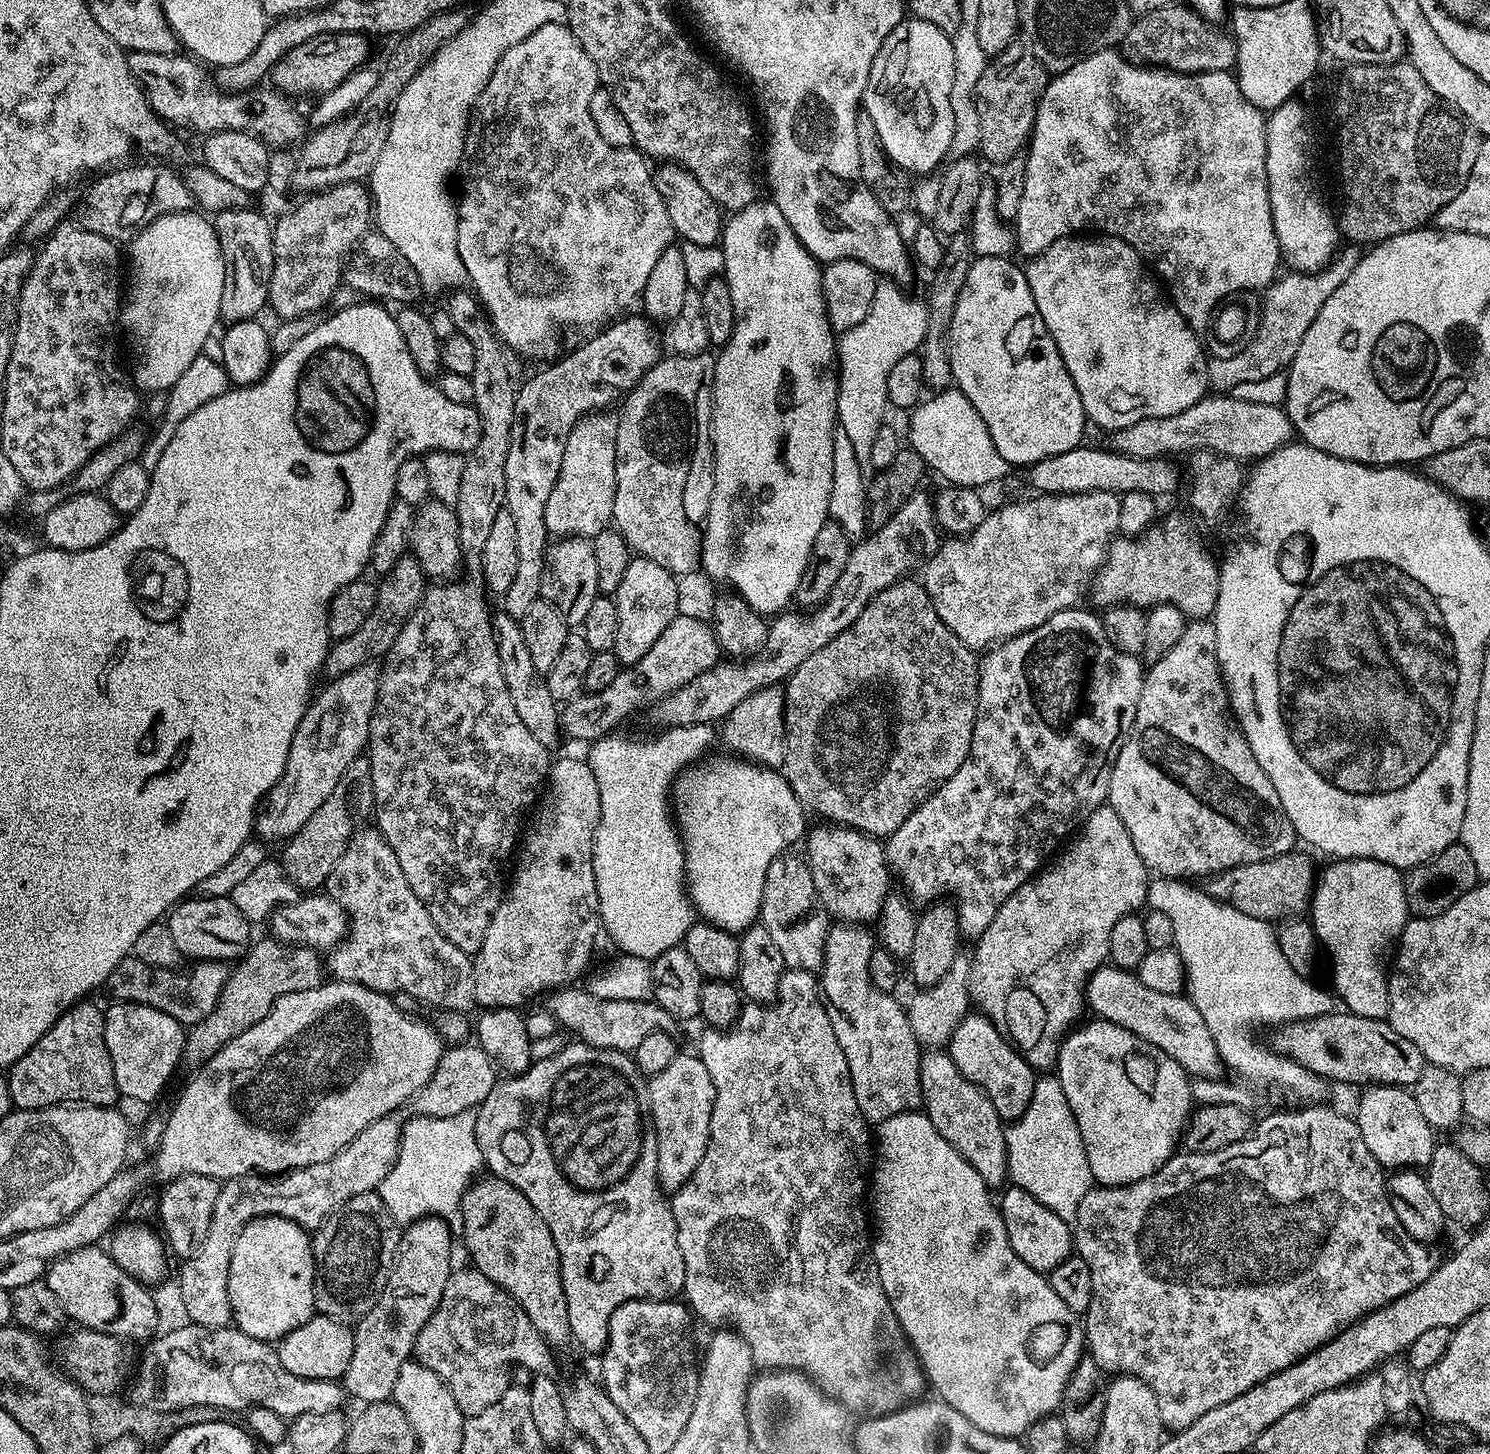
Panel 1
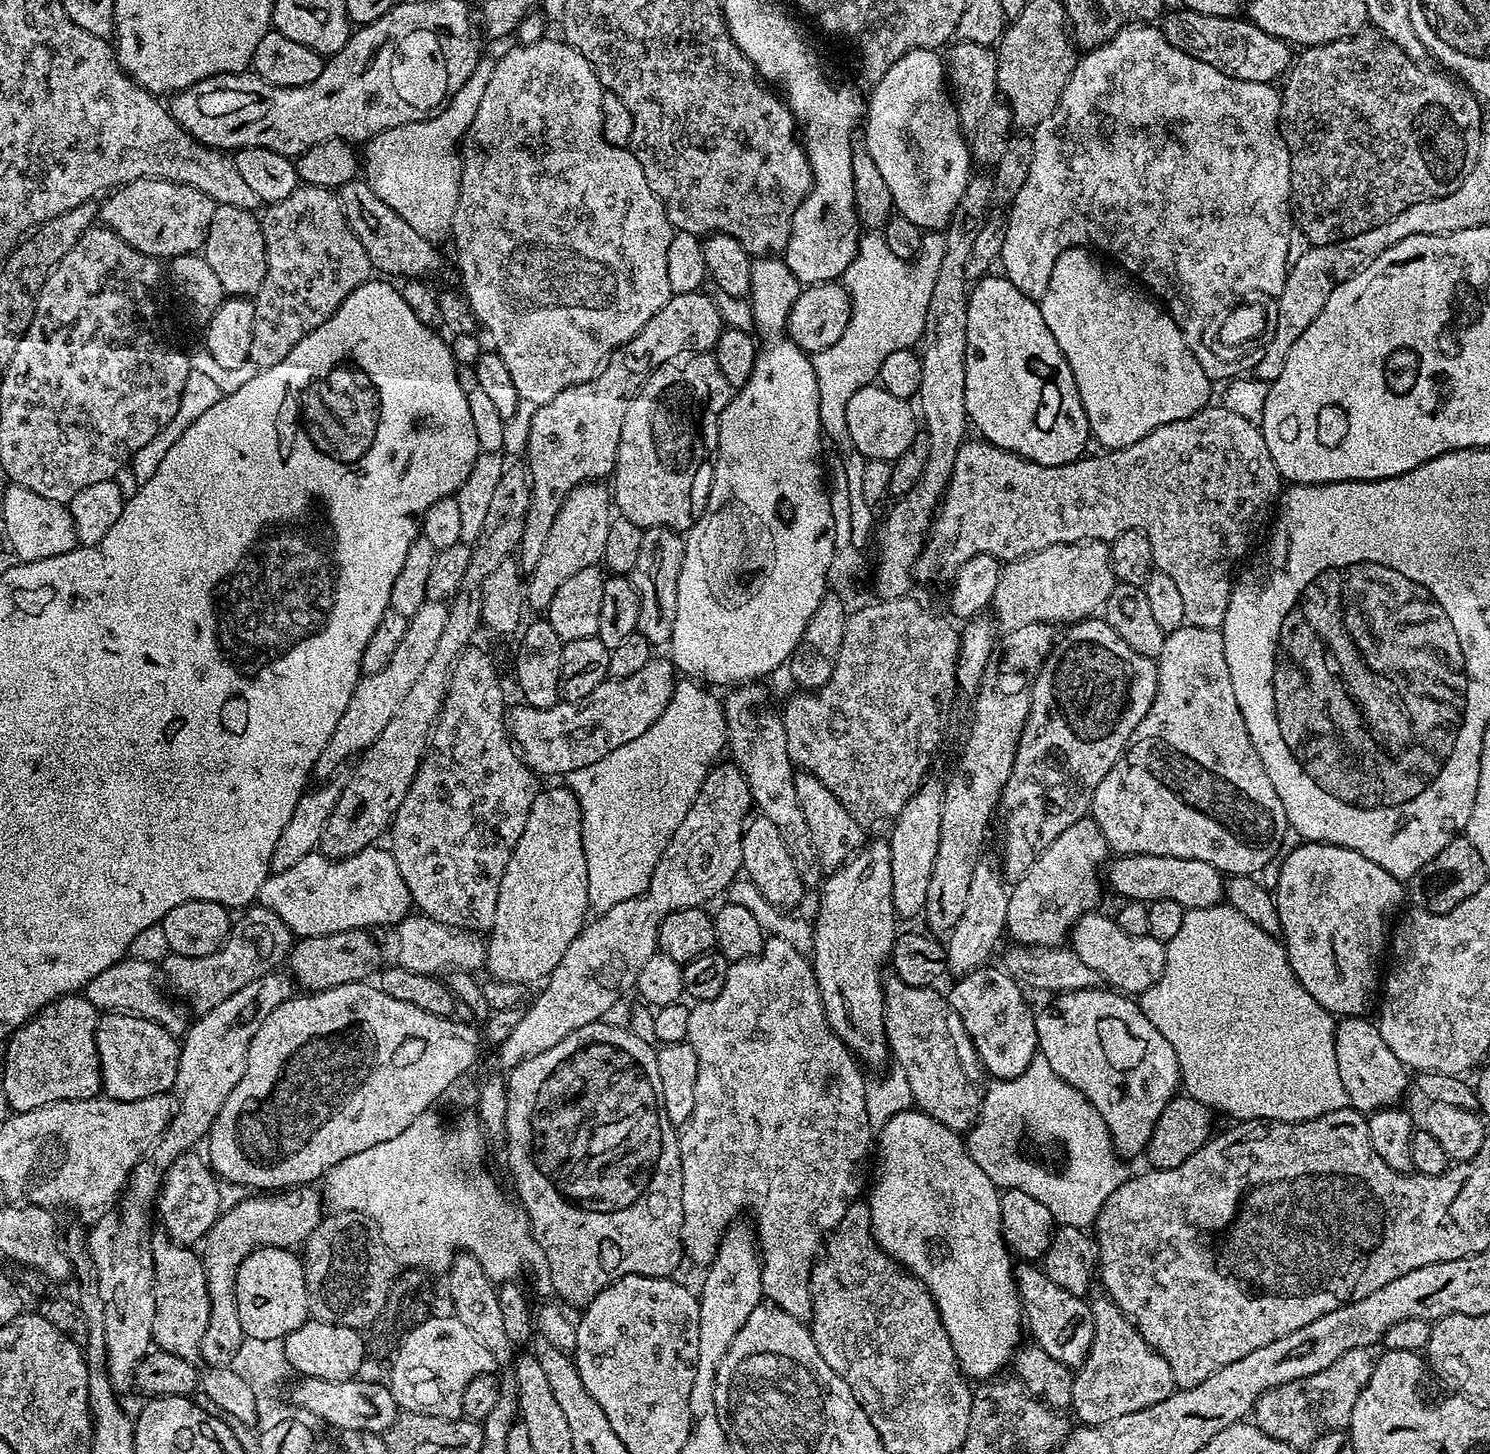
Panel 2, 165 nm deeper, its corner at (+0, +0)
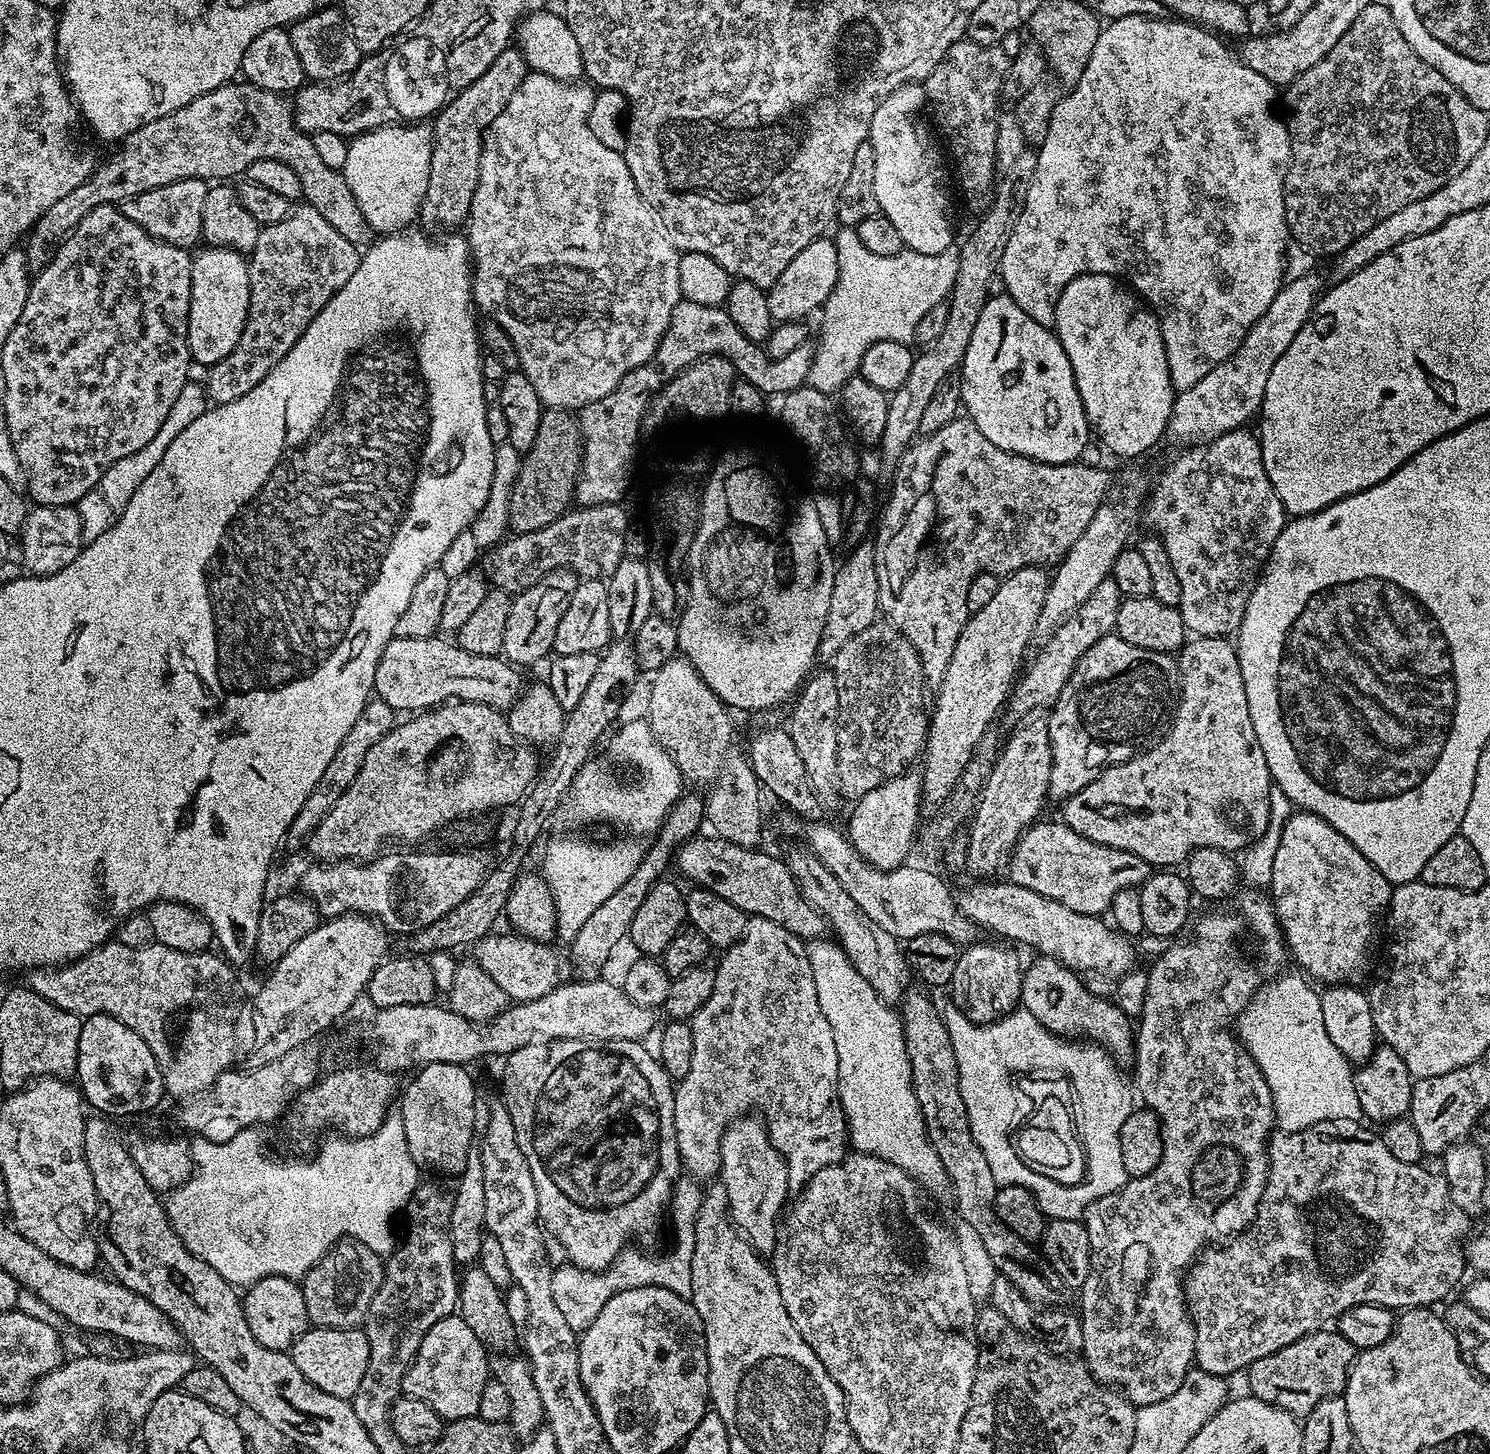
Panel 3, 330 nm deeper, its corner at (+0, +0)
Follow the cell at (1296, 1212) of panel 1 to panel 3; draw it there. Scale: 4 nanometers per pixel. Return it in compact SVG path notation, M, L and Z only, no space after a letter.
M1327 1120L1297 1132L1277 1131L1269 1139L1268 1181L1254 1222L1223 1246L1212 1246L1201 1252L1184 1277L1184 1299L1196 1327L1195 1367L1206 1374L1232 1378L1235 1372L1243 1373L1254 1362L1258 1362L1258 1358L1266 1358L1266 1354L1274 1354L1282 1350L1282 1346L1290 1346L1290 1342L1298 1342L1298 1338L1331 1325L1337 1316L1350 1310L1350 1306L1381 1304L1393 1310L1407 1310L1436 1306L1439 1300L1449 1299L1447 1296L1451 1294L1452 1287L1466 1273L1466 1252L1462 1245L1473 1231L1473 1221L1461 1208L1454 1206L1448 1183L1439 1171L1431 1172L1424 1168L1423 1163L1411 1164L1394 1158L1394 1154L1386 1150L1384 1139L1377 1133L1375 1136L1371 1127L1368 1129L1363 1126L1368 1127L1360 1120Z

